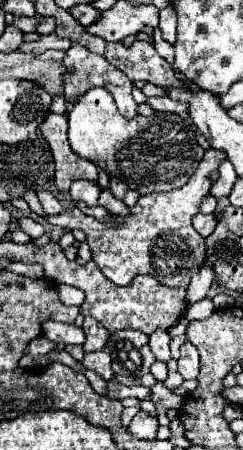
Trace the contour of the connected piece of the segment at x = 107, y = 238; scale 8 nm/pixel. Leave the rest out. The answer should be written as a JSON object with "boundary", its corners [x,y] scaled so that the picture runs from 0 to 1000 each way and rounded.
{"boundary":[[[848,333],[831,360],[815,364],[798,391],[765,404],[765,413],[667,431],[576,436],[568,449],[535,462],[535,476],[510,484],[494,480],[477,498],[370,484],[321,462],[272,467],[239,480],[198,480],[189,489],[263,511],[337,511],[362,524],[379,578],[395,582],[412,604],[477,636],[527,636],[551,622],[551,613],[617,609],[683,636],[757,640],[782,631],[790,609],[840,587],[848,573],[848,538],[790,507],[790,484],[823,471],[831,440],[864,431],[864,391],[897,378],[922,351],[930,342],[914,342],[905,333]]]}

